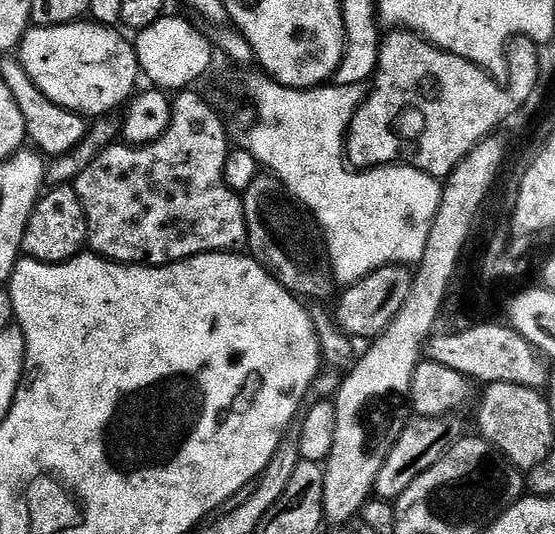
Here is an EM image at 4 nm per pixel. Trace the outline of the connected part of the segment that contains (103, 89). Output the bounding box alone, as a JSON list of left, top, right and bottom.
[18,19,142,119]

